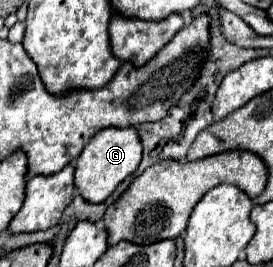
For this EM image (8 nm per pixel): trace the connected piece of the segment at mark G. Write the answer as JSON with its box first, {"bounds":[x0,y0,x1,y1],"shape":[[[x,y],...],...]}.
{"bounds":[75,128,143,202],"shape":[[[103,128],[89,140],[81,156],[75,160],[75,188],[89,202],[103,202],[121,180],[137,170],[141,152],[143,146],[137,128]]]}

